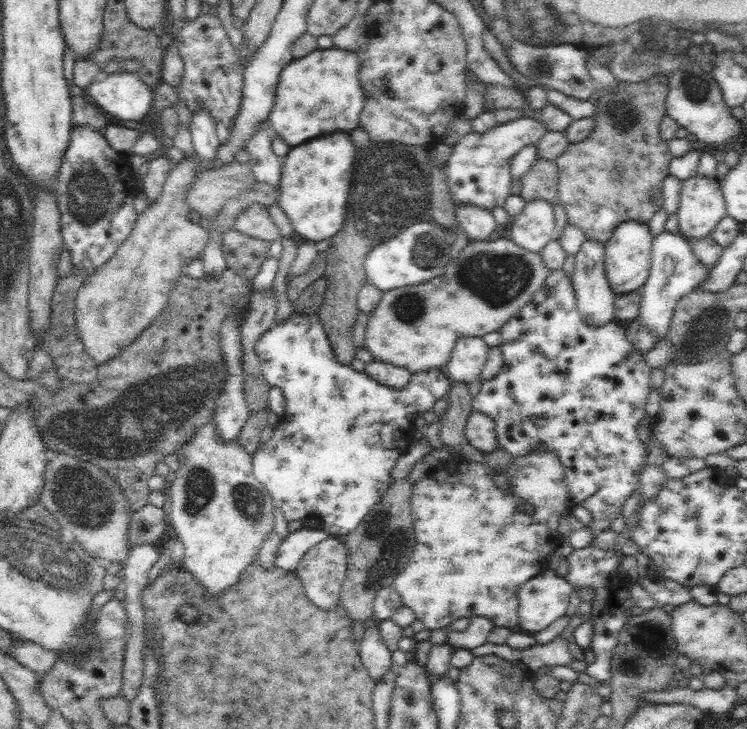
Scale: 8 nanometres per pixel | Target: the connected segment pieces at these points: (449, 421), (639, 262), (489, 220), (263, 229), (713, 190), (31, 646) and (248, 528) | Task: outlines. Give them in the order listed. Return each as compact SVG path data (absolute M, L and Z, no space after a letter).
M453 382L447 396L448 408L444 414L438 416L441 442L449 447L455 446L466 461L484 461L483 453L472 446L465 435L465 424L473 411L469 385L466 382Z
M631 220L619 224L604 244L606 276L616 296L638 290L646 283L651 270L653 240L654 236L647 223Z
M455 204L455 215L459 228L473 241L486 241L497 224L493 211L475 204Z
M257 202L252 203L240 216L236 217L233 229L261 240L265 244L282 239L280 230L268 213L268 208Z
M696 174L683 180L677 217L679 230L687 240L711 236L726 215L725 198L718 177Z
M14 636L13 657L26 668L33 670L38 676L44 676L52 665L58 662L56 651L42 648L41 644L25 641Z
M213 418L203 424L185 444L183 458L177 471L170 476L165 489L168 496L166 514L176 538L184 544L182 566L190 571L194 582L205 586L209 594L219 595L236 584L242 571L257 560L264 538L274 529L273 498L254 476L253 455L238 441L223 441L218 436Z

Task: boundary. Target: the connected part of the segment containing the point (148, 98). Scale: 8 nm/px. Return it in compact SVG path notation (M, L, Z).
M136 72L101 75L85 88L86 96L112 117L141 120L151 109L155 88L148 86Z

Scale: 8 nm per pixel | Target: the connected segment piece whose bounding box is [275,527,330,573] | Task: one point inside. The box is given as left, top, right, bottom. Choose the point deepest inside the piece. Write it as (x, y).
(296, 544)

